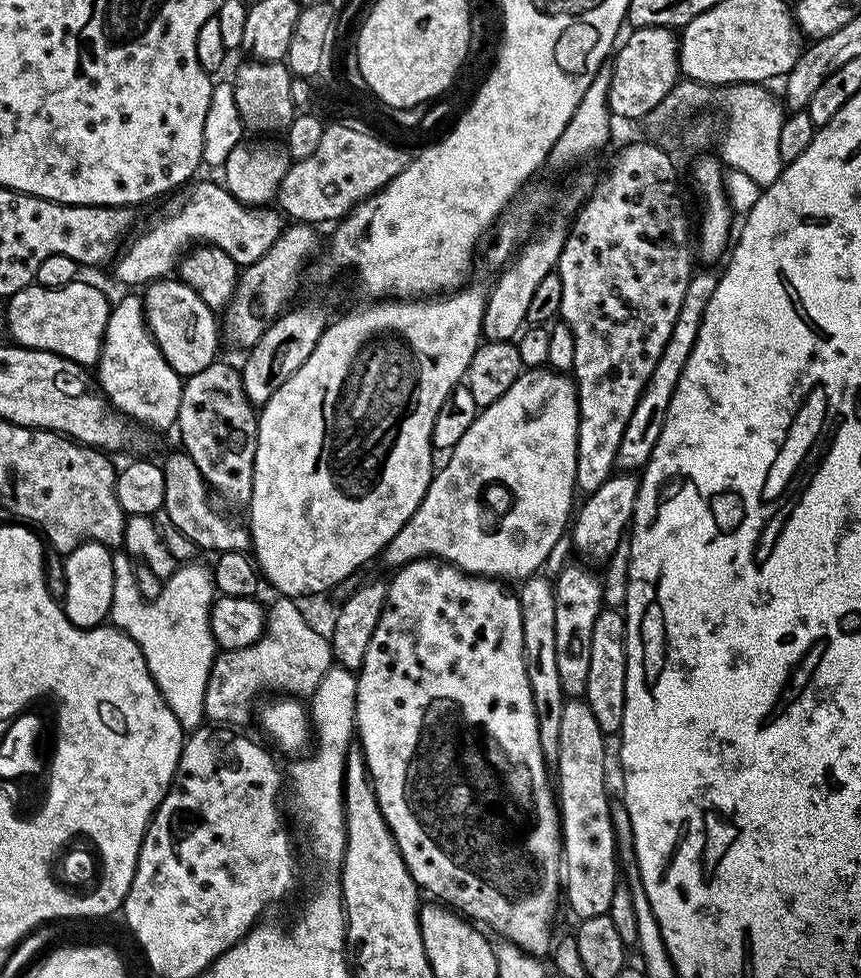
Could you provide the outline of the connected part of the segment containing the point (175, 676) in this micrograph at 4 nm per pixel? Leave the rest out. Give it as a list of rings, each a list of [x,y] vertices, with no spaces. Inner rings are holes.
[[[113,555],[114,562],[114,598],[110,613],[111,627],[125,632],[133,642],[140,645],[142,654],[152,672],[154,682],[170,710],[174,710],[174,718],[186,730],[195,730],[205,723],[204,705],[206,701],[207,683],[210,680],[211,667],[214,666],[218,647],[214,634],[211,633],[211,608],[218,596],[213,583],[213,569],[207,564],[188,564],[177,567],[171,577],[163,581],[160,595],[154,601],[146,601],[138,592],[135,581],[134,564],[127,555]]]

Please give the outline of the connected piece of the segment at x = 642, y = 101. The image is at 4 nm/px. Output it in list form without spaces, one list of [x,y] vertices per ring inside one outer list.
[[[632,28],[629,33],[628,37],[623,37],[624,45],[622,40],[615,49],[614,59],[610,64],[612,77],[608,105],[613,117],[643,121],[678,82],[680,42],[677,33],[670,28]]]

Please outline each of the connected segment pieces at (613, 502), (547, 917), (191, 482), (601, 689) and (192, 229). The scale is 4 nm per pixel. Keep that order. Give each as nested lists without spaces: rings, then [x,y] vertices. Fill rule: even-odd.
[[[613,474],[606,482],[602,482],[602,486],[598,486],[598,490],[587,493],[585,500],[588,501],[581,508],[579,505],[570,524],[572,544],[585,556],[583,557],[585,561],[608,560],[619,548],[621,551],[622,541],[632,522],[632,511],[636,505],[636,495],[639,489],[640,481],[635,475]]]
[[[435,558],[409,560],[395,569],[393,576],[396,577],[387,585],[384,609],[356,677],[354,736],[364,755],[364,765],[368,767],[368,776],[376,791],[382,818],[386,818],[386,826],[391,830],[417,888],[427,895],[429,892],[432,895],[429,897],[443,902],[469,921],[489,924],[500,938],[507,943],[517,944],[531,956],[547,957],[554,947],[552,919],[556,916],[556,903],[562,900],[560,809],[550,779],[550,764],[545,760],[542,742],[538,740],[538,718],[534,714],[534,698],[530,690],[530,678],[526,674],[522,646],[520,597],[513,589],[512,592],[508,589],[511,587],[507,583],[486,576],[471,576],[453,564]]]
[[[177,450],[162,460],[162,467],[164,470],[162,511],[168,515],[170,522],[174,522],[174,526],[178,526],[182,534],[186,534],[186,538],[190,538],[190,542],[196,545],[197,549],[204,551],[205,548],[208,552],[214,552],[213,554],[247,553],[251,549],[252,537],[249,529],[243,523],[235,524],[228,516],[220,516],[219,510],[216,509],[217,501],[202,478],[194,458],[190,458],[183,450]]]
[[[611,606],[601,608],[594,618],[594,634],[590,638],[590,674],[586,678],[583,699],[587,700],[598,726],[606,734],[619,733],[626,714],[626,646],[624,614]]]
[[[220,182],[195,184],[191,185],[192,192],[185,194],[181,204],[174,205],[165,216],[158,217],[128,249],[125,247],[119,253],[115,261],[116,276],[122,283],[147,286],[154,280],[167,277],[171,273],[168,271],[179,265],[185,252],[202,244],[221,248],[230,254],[237,266],[253,264],[283,234],[286,220],[275,207],[244,204]]]

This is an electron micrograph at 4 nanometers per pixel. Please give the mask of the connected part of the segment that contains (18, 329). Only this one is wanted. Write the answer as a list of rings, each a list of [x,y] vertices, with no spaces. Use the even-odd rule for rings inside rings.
[[[77,278],[61,288],[44,288],[41,284],[33,282],[28,287],[18,290],[13,296],[7,297],[8,332],[13,336],[9,337],[22,348],[46,350],[76,360],[85,366],[95,365],[100,359],[100,351],[104,345],[110,300],[104,297],[102,289],[95,288],[92,284],[83,284],[82,280]]]

